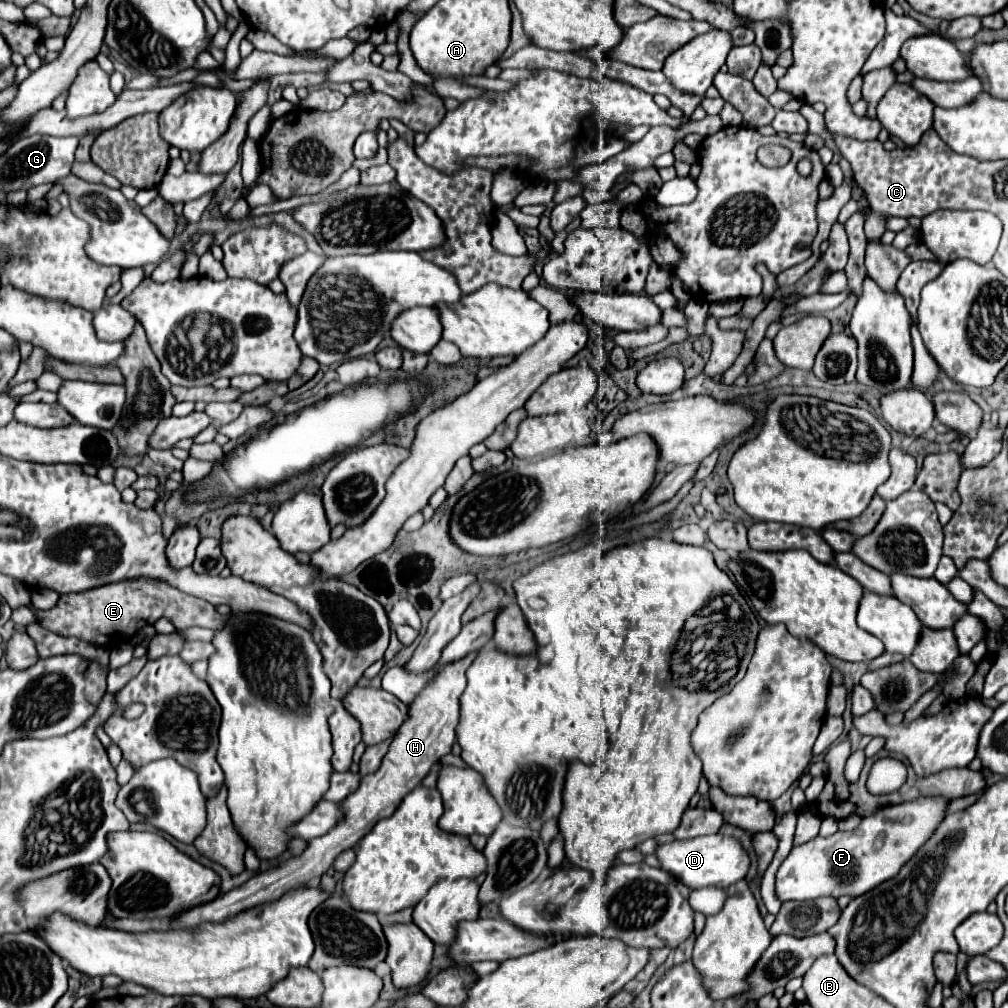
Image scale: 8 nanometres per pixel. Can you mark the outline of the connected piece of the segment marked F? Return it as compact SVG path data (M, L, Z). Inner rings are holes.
M918 797L900 805L882 807L874 815L862 819L862 823L852 831L836 831L828 839L814 837L804 845L792 847L790 855L784 859L776 873L776 895L780 901L788 899L818 899L840 895L858 897L876 885L898 875L900 867L906 865L914 853L936 833L946 817L948 809L946 797ZM880 839L880 847L876 841Z

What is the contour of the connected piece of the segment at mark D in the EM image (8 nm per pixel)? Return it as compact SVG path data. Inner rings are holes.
M720 833L702 835L702 837L694 837L694 839L682 839L682 841L674 839L672 843L658 845L656 857L664 871L672 873L678 881L682 881L690 889L698 889L698 887L726 889L728 885L736 883L738 879L744 879L748 865L750 865L750 859L748 859L746 851L742 849L742 845L736 839L720 835Z

